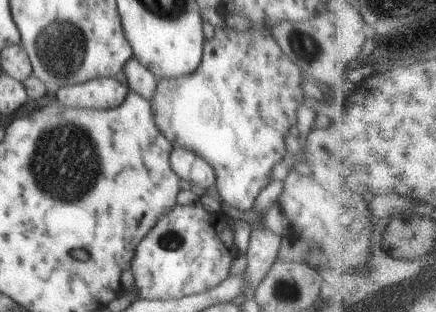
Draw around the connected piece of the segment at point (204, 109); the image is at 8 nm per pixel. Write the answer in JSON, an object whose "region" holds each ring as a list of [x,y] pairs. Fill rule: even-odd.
{"region":[[[214,27],[214,35],[211,39],[205,39],[203,47],[203,59],[197,66],[197,69],[189,75],[183,75],[177,79],[160,78],[157,83],[157,89],[153,93],[150,102],[153,110],[153,121],[157,125],[157,129],[165,134],[169,139],[169,143],[174,149],[187,149],[187,151],[194,151],[197,157],[203,157],[215,171],[215,183],[219,195],[225,202],[239,211],[249,211],[254,206],[257,195],[261,193],[271,182],[271,173],[273,167],[284,159],[287,149],[285,148],[285,138],[289,132],[297,130],[306,122],[308,122],[316,113],[321,102],[319,96],[311,88],[307,93],[303,93],[305,89],[301,89],[301,84],[305,75],[297,69],[289,57],[283,57],[283,51],[279,49],[279,45],[275,43],[275,39],[271,37],[271,33],[265,33],[265,29],[247,29],[247,31],[235,31],[235,29],[223,29],[223,27]]]}

